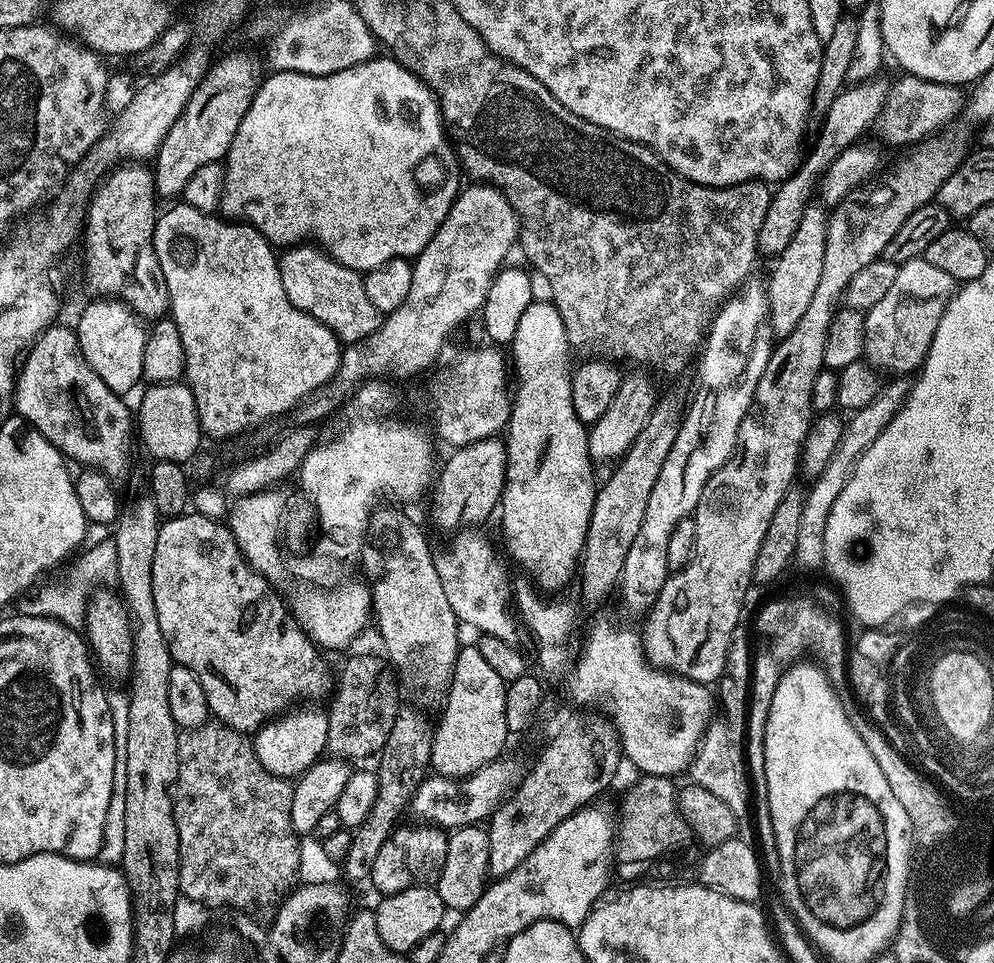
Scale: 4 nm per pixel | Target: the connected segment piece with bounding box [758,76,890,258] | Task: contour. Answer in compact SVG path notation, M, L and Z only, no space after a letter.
M875 76L871 80L859 81L845 87L838 98L823 113L821 119L823 122L812 150L808 154L805 153L793 173L781 181L772 193L770 206L759 232L758 248L761 255L766 254L774 258L782 250L786 250L786 246L790 244L795 231L798 230L802 214L809 207L811 201L809 199L811 196L813 199L819 187L820 179L824 176L825 170L833 164L835 158L842 154L843 150L857 143L863 137L861 135L875 125L877 117L884 109L890 87L889 81L887 79L884 81L881 78Z

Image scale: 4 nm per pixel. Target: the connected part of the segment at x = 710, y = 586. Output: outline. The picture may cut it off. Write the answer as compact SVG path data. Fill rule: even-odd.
M929 138L911 145L905 151L908 153L897 162L896 169L885 180L877 179L871 186L853 192L849 199L831 209L826 230L826 259L822 262L822 278L814 289L814 299L810 301L806 314L802 314L802 322L798 322L798 326L794 326L794 330L790 330L790 334L773 347L770 362L766 362L766 370L762 370L762 378L758 378L755 401L738 426L736 451L721 468L714 470L706 486L702 486L702 498L698 498L694 513L696 537L691 562L669 575L655 602L643 617L644 657L653 668L663 668L666 672L675 672L678 676L709 686L715 685L724 672L730 638L741 623L744 595L748 587L754 584L752 567L766 538L766 526L770 526L770 518L774 518L778 502L782 502L789 488L793 487L795 480L792 479L796 472L798 476L802 464L804 439L808 437L808 429L814 423L811 391L814 389L814 380L824 368L824 350L830 322L841 307L847 284L858 270L865 269L883 257L890 238L902 230L902 222L906 222L914 210L933 203L940 195L942 182L946 182L946 178L950 178L950 174L954 174L960 165L962 152L956 149L955 142L936 139L940 138Z

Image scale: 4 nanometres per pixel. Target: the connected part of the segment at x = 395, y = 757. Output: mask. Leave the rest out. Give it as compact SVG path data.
M401 711L396 717L390 738L384 744L384 751L379 753L380 768L375 769L378 778L378 798L374 798L374 810L370 810L368 820L352 832L350 850L342 862L344 876L352 884L371 881L374 870L374 858L378 850L387 842L394 831L396 818L412 801L412 795L426 778L426 769L432 759L432 737L430 724L416 712Z

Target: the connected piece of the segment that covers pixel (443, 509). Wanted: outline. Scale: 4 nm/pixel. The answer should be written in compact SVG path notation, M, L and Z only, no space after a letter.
M496 436L486 437L482 441L464 447L457 447L452 452L453 456L444 464L444 469L439 469L434 480L436 493L432 496L432 524L440 532L455 534L469 526L476 526L479 520L484 520L488 515L497 511L500 496L504 493L504 479L506 478L506 466L508 465L508 450L503 439Z

